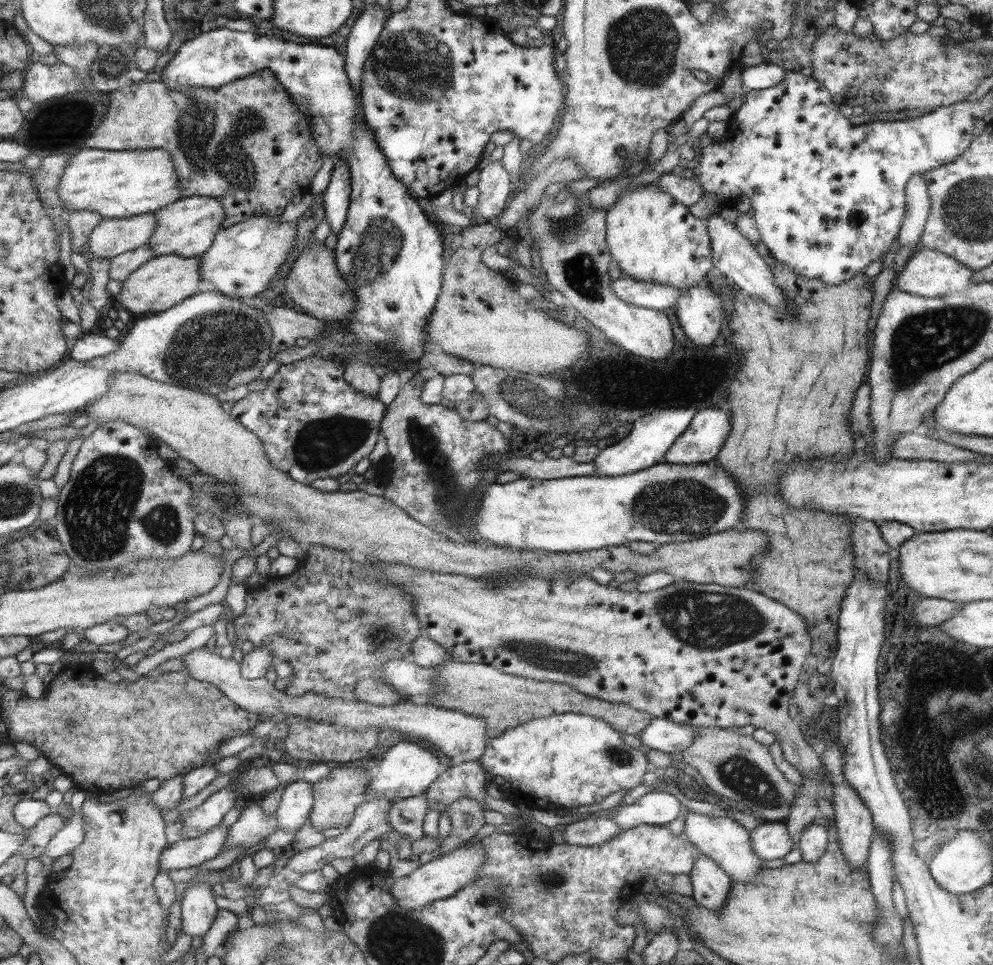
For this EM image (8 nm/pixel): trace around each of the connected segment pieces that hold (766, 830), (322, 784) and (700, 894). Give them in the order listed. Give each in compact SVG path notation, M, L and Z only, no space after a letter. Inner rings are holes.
M763 822L751 830L749 843L752 852L763 861L783 859L793 849L783 822Z
M337 768L329 770L329 774L311 785L313 792L313 806L308 817L313 830L321 831L331 828L346 828L355 816L357 805L371 798L368 776L363 770L351 770L351 768ZM365 776L365 780L362 777Z
M699 854L689 877L693 889L692 899L698 905L711 911L723 907L733 881L717 863Z

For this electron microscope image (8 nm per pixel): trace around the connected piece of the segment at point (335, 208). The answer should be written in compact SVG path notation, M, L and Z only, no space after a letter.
M333 157L331 177L323 194L323 218L335 236L345 223L349 199L349 167L339 157Z

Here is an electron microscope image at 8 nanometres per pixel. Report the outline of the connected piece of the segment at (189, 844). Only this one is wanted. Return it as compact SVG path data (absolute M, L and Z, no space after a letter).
M220 826L211 828L195 838L182 839L161 852L158 869L167 870L191 869L219 854L222 841L226 836L226 828Z

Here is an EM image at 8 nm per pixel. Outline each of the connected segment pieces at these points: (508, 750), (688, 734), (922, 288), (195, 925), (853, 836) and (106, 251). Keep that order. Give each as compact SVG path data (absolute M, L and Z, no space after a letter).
M573 712L533 718L511 730L503 730L497 738L487 738L479 759L489 780L500 782L501 786L515 794L531 796L535 800L544 800L545 803L557 804L561 808L599 803L617 790L630 790L643 782L649 764L646 753L625 745L619 732L607 722L593 715Z
M652 717L649 725L638 734L643 746L659 752L681 752L691 745L697 733L684 723L677 723L666 718Z
M918 247L906 260L903 269L895 274L894 286L909 294L922 297L943 297L949 293L961 292L971 284L973 270L963 266L953 257L941 251Z
M207 882L195 883L184 892L180 906L181 927L178 932L198 940L204 936L218 909L212 895Z
M845 782L832 784L832 810L837 842L845 860L853 870L866 865L868 849L872 840L872 817L857 792Z
M153 213L131 218L103 219L88 239L88 252L94 257L109 258L147 245L156 232L157 218Z

